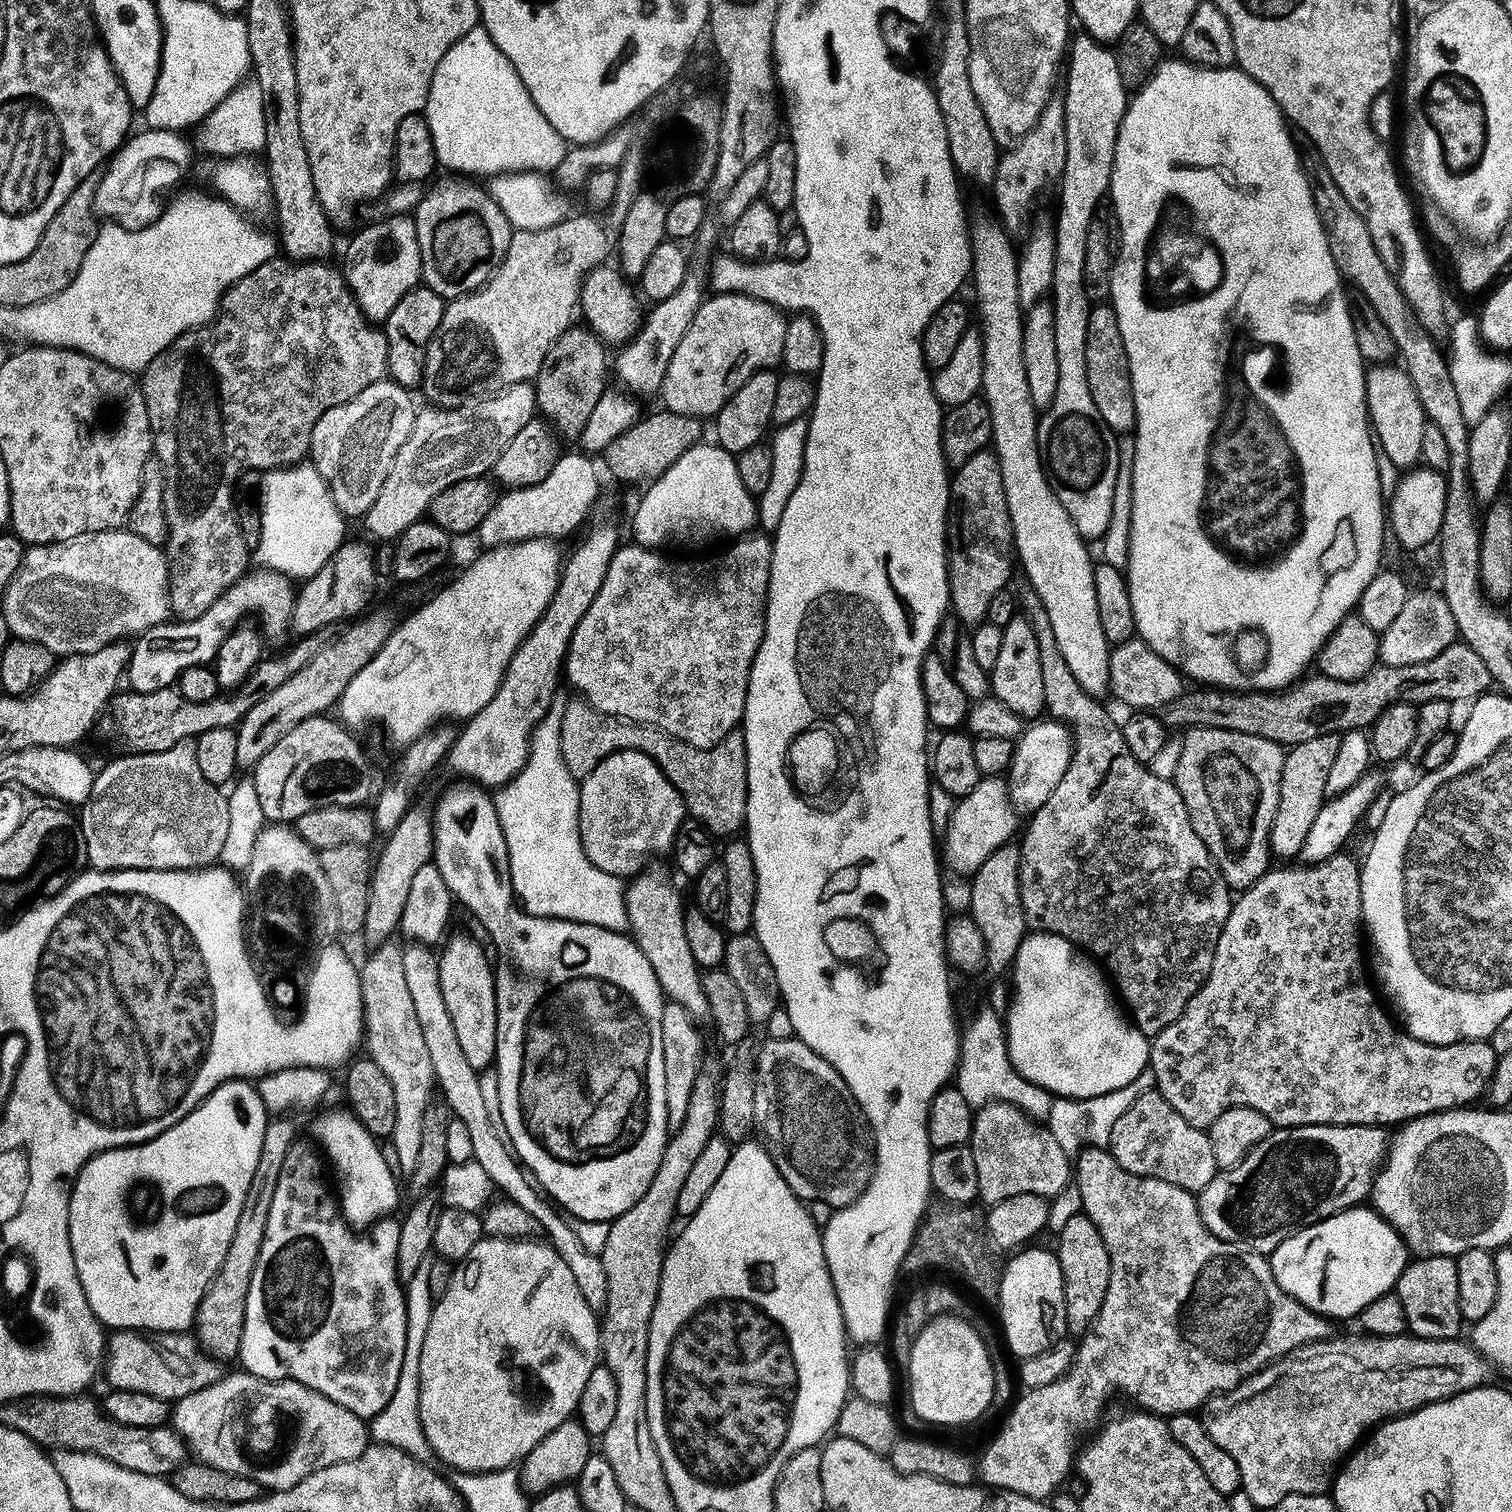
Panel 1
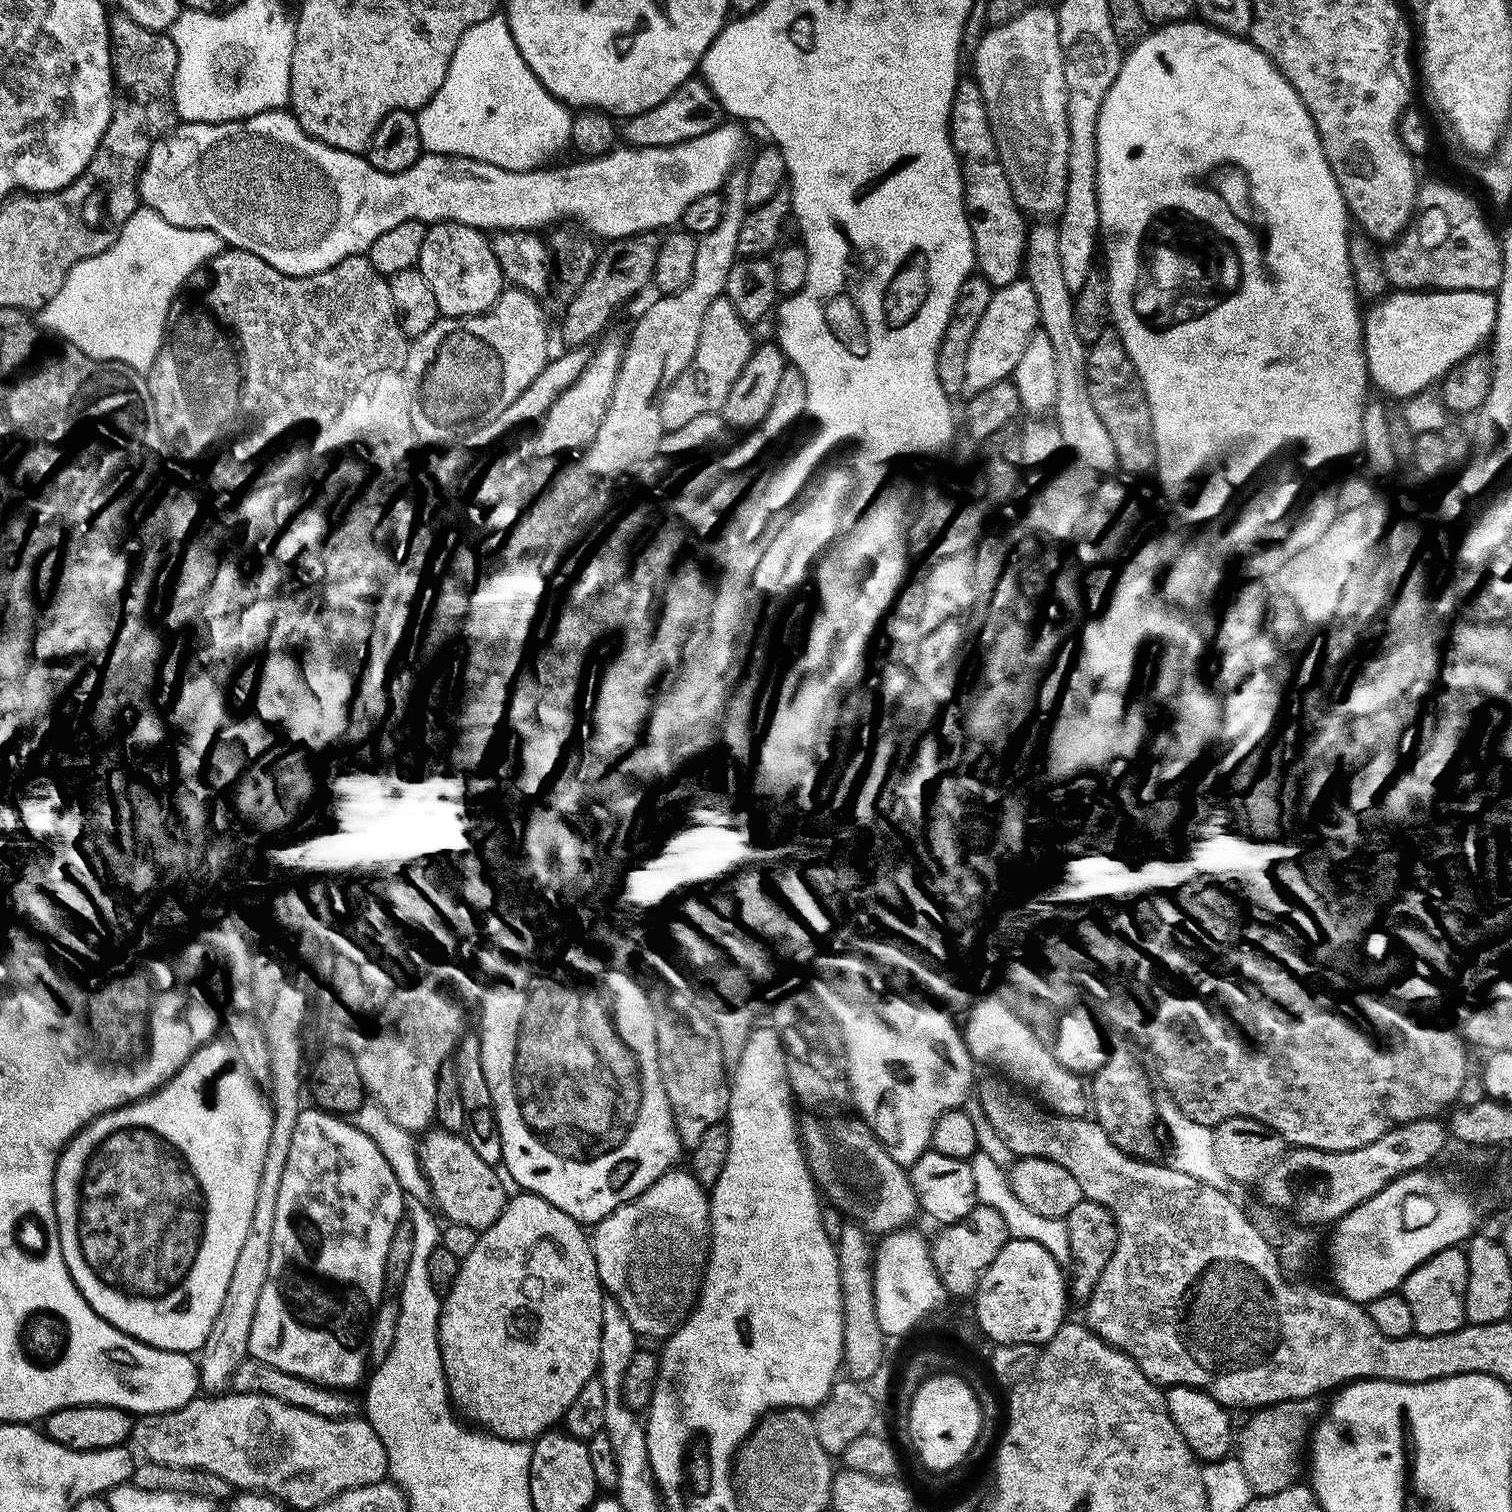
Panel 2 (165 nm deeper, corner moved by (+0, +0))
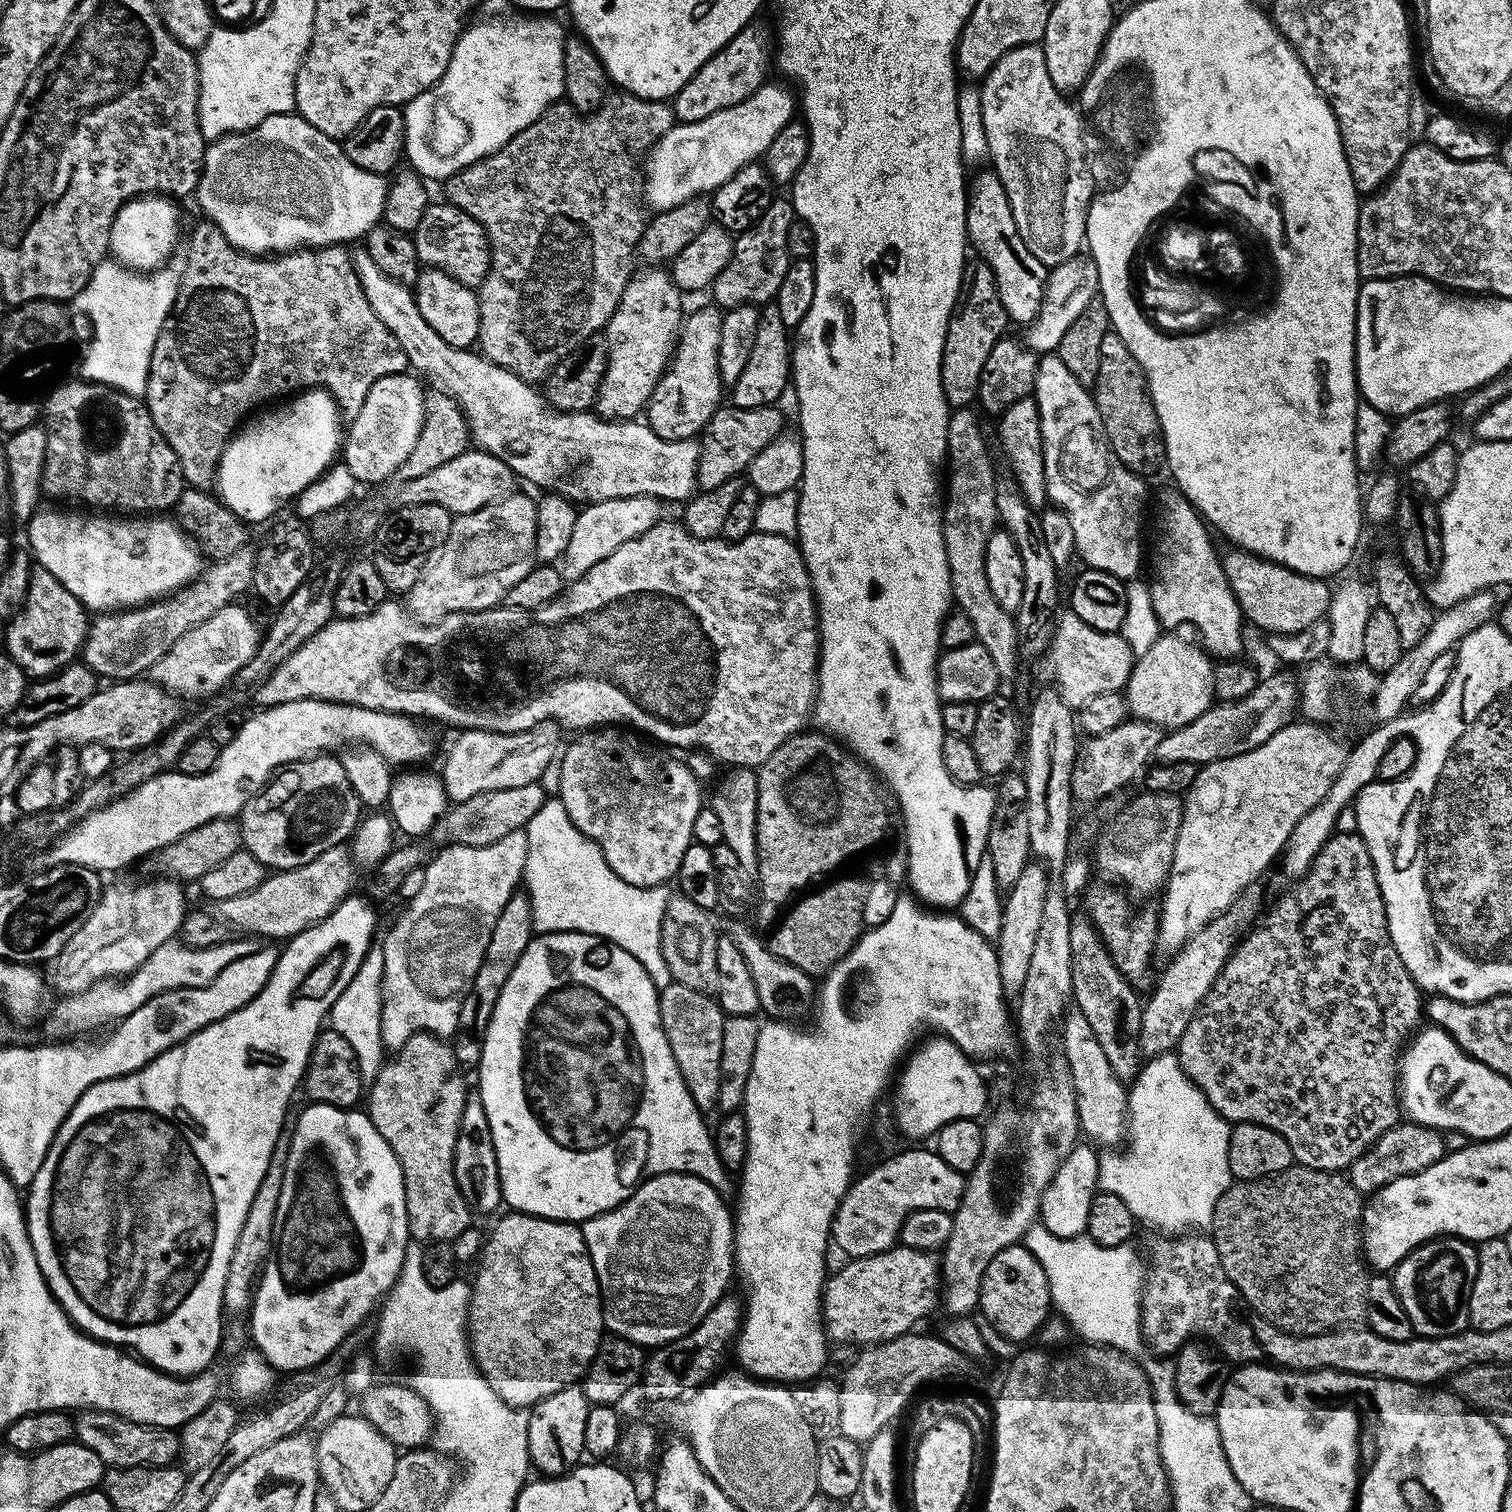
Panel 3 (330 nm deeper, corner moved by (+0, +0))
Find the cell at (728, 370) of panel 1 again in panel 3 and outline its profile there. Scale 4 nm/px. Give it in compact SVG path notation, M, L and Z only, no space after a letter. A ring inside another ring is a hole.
M711 307L700 308L689 316L687 313L674 344L674 355L648 399L646 423L663 440L691 440L699 437L708 427L709 418L721 407L718 338L722 312L719 307Z

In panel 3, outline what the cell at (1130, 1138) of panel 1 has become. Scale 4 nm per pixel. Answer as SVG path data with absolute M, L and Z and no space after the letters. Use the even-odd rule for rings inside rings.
M1087 914L1073 915L1070 922L1070 946L1073 948L1073 990L1071 999L1075 1007L1086 1014L1098 1046L1110 1061L1110 1070L1119 1080L1128 1082L1135 1078L1142 1065L1140 1027L1142 1026L1142 1000L1136 997L1133 981L1126 979L1114 966L1108 947L1102 942L1092 919Z

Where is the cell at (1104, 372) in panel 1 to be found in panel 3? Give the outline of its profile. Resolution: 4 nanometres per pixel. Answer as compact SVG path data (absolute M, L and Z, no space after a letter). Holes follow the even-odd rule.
M1109 330L1102 338L1102 355L1098 362L1098 378L1094 385L1094 399L1102 426L1114 454L1131 472L1149 474L1163 469L1166 464L1164 455L1164 431L1148 393L1148 380L1142 366L1134 354L1122 342L1115 330Z

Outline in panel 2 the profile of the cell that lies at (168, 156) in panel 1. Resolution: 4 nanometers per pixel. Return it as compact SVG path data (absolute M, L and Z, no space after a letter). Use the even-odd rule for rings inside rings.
M273 110L271 112L259 112L248 116L244 120L227 120L221 124L189 124L180 122L167 134L153 143L152 149L144 159L144 166L140 170L138 181L138 200L145 209L157 212L166 222L170 222L179 228L205 228L220 236L225 245L233 248L241 248L247 252L253 252L258 258L262 258L274 270L278 270L287 276L309 276L315 272L326 270L338 262L342 262L347 256L359 256L367 253L368 248L374 242L374 238L386 234L386 230L394 230L398 222L407 220L422 220L425 222L439 222L442 220L457 220L463 224L469 224L481 230L523 229L540 230L543 224L555 225L564 222L569 216L569 221L583 226L593 237L608 236L609 241L618 240L622 236L634 236L638 232L650 232L653 230L667 229L679 221L682 210L694 202L702 194L720 192L724 185L724 179L733 168L737 167L740 156L740 147L744 144L744 132L741 125L736 122L721 123L718 128L711 128L706 134L702 134L693 140L687 140L681 144L671 144L665 148L630 148L627 146L617 147L604 156L596 159L581 159L581 164L572 164L569 168L546 168L537 166L527 172L511 172L502 166L494 166L490 162L471 160L465 156L438 156L435 154L421 155L416 165L407 168L404 172L383 172L374 166L360 154L338 150L326 146L318 138L314 138L297 122L295 116L288 110Z

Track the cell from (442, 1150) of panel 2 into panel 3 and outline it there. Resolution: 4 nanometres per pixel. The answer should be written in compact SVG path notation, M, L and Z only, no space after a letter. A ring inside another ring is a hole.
M429 1032L414 1034L403 1046L395 1049L393 1056L396 1056L393 1060L392 1057L385 1059L367 1089L366 1111L374 1130L386 1138L386 1146L394 1150L398 1166L402 1166L411 1239L416 1242L450 1242L474 1224L474 1213L464 1201L454 1178L454 1142L458 1138L464 1099L470 1095L469 1089L464 1089L465 1073L456 1061L451 1043L439 1036L431 1036Z

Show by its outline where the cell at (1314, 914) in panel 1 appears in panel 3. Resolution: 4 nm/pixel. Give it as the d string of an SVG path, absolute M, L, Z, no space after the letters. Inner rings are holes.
M1336 832L1329 837L1318 850L1308 872L1297 879L1294 886L1296 889L1289 896L1284 896L1277 902L1272 910L1272 917L1264 925L1261 923L1255 927L1239 943L1232 957L1226 962L1222 974L1218 974L1210 994L1206 994L1194 1018L1190 1018L1190 1026L1186 1026L1186 1034L1182 1034L1174 1053L1180 1060L1181 1070L1196 1084L1218 1115L1233 1125L1257 1124L1282 1134L1282 1138L1286 1138L1290 1146L1293 1161L1299 1167L1340 1172L1351 1168L1352 1163L1364 1155L1364 1151L1378 1137L1386 1134L1386 1130L1401 1119L1398 1061L1402 1055L1402 1045L1421 1027L1422 992L1406 970L1388 933L1386 906L1382 890L1378 886L1374 862L1370 858L1370 850L1366 850L1366 842L1359 834Z

